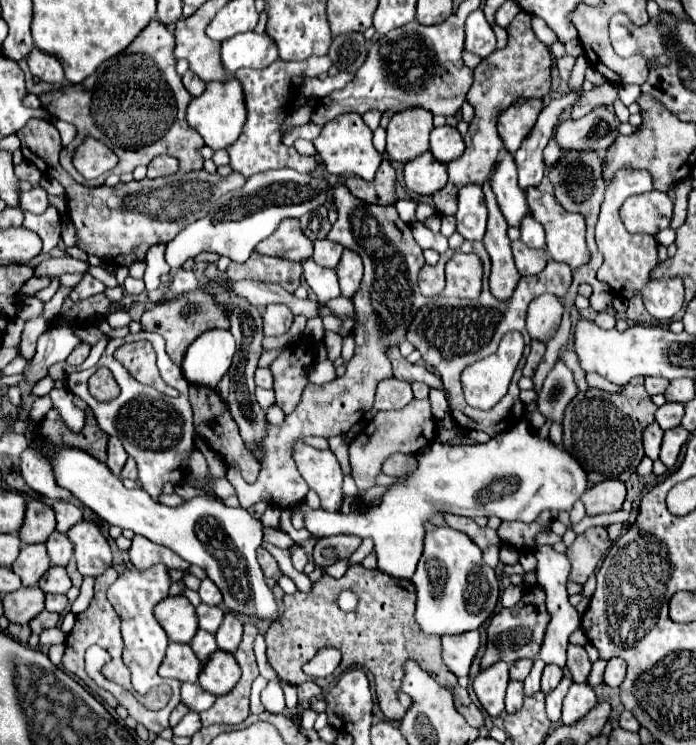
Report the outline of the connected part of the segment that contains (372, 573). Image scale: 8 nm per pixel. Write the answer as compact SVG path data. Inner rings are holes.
M361 564L349 566L349 570L339 580L323 572L323 576L313 584L311 592L283 596L281 620L275 622L265 634L267 660L281 680L299 686L309 680L301 670L303 664L307 664L321 648L337 648L343 654L339 668L331 676L317 680L317 684L321 688L329 688L341 670L347 670L351 664L365 664L375 676L375 692L381 712L385 718L399 722L411 706L407 694L401 692L403 662L407 658L413 658L421 664L423 670L427 670L443 688L453 694L457 712L463 714L463 718L473 728L481 728L485 724L481 710L471 702L467 690L457 684L457 676L441 660L441 638L423 636L423 632L415 628L413 612L415 586L411 580L399 580L381 570L367 570ZM341 590L351 590L359 596L357 612L347 614L339 610L335 600Z

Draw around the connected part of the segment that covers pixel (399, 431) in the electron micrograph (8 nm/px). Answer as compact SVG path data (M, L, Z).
M411 400L405 408L393 412L377 412L377 416L365 426L361 434L357 434L349 448L353 480L359 488L375 486L375 476L381 472L381 464L393 452L407 452L415 454L431 444L435 438L435 420L431 414L431 406L427 400Z

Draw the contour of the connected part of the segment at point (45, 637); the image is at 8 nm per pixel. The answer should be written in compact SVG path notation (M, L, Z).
M59 628L45 630L45 632L39 636L39 644L41 644L41 646L53 646L53 644L63 644L63 642L65 642L65 634L63 634Z

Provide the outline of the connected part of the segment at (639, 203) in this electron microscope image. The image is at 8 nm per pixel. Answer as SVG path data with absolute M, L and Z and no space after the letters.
M653 190L647 194L635 194L629 196L621 210L621 220L629 232L647 232L655 236L657 232L669 228L671 214L673 214L673 202L665 192Z

